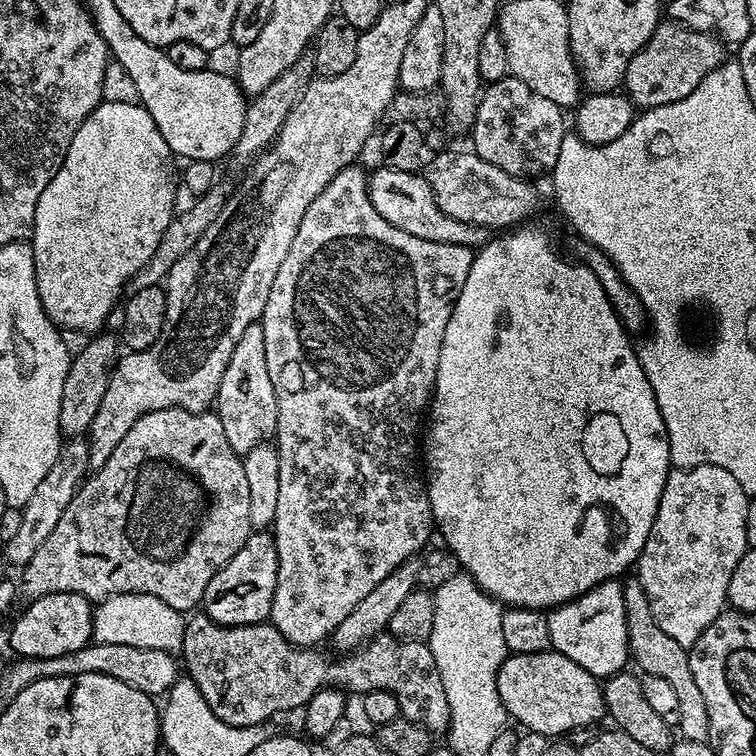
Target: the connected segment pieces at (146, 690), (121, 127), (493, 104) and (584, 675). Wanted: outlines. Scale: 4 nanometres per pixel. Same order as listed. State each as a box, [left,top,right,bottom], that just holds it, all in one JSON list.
[[8,642,178,698],[30,102,178,333],[470,76,566,178],[496,650,605,738]]

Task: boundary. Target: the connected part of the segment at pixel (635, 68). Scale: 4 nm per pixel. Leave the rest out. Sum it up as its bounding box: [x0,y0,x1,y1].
[622,18,726,110]

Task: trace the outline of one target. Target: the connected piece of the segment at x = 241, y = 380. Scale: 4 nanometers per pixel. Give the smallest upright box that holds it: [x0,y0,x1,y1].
[214,323,278,452]

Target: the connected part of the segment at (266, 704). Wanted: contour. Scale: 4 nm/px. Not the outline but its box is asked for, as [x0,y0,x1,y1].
[179,614,452,734]

